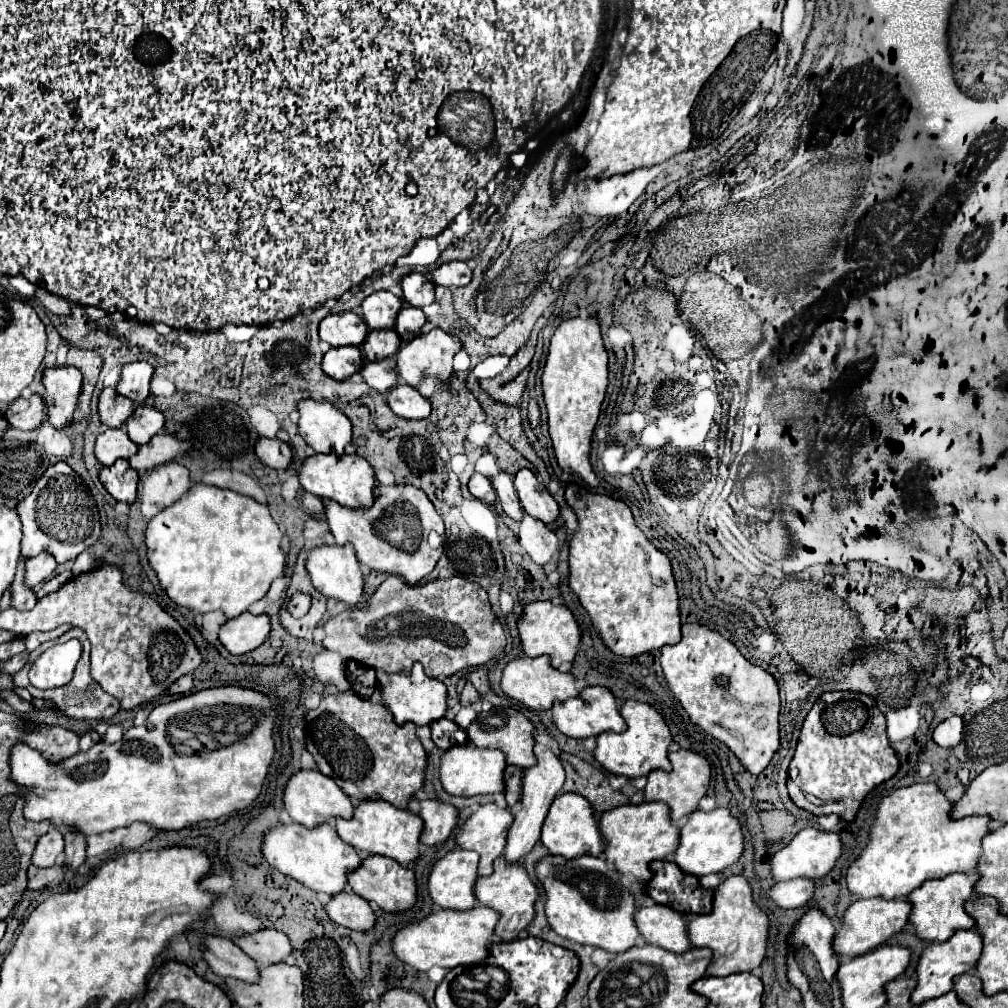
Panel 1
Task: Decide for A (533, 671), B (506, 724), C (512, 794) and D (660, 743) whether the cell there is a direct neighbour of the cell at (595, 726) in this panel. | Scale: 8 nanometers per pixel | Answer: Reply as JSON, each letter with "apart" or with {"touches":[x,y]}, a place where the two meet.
{"A":{"touches":[563,700]},"B":"apart","C":"apart","D":{"touches":[623,720]}}

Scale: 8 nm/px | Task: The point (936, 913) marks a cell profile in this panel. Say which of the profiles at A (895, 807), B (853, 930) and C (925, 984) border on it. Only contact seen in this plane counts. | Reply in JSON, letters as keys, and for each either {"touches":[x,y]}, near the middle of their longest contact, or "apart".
{"A":{"touches":[938,878]},"B":{"touches":[910,910]},"C":{"touches":[951,935]}}

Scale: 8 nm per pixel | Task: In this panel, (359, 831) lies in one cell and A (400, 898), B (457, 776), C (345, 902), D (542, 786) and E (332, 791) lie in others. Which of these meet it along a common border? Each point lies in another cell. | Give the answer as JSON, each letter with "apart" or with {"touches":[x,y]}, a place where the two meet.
{"A":{"touches":[387,856]},"B":"apart","C":"apart","D":"apart","E":{"touches":[343,817]}}

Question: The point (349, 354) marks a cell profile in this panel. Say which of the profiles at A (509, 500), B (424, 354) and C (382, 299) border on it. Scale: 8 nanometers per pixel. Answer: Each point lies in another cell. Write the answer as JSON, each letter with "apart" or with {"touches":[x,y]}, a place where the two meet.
{"A":"apart","B":"apart","C":"apart"}

